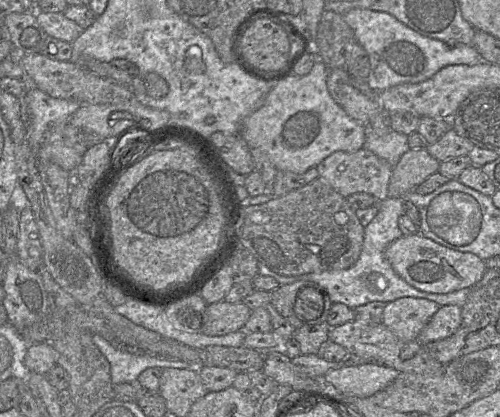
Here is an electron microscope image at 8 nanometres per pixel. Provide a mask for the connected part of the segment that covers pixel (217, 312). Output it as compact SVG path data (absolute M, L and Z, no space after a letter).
M222 300L207 304L201 332L209 336L222 336L243 330L250 313L251 310L243 302Z

